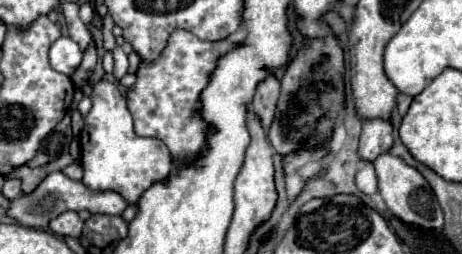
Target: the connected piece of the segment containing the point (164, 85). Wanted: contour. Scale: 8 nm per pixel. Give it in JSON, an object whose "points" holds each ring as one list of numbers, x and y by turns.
{"points":[[176,29,156,61,142,61,136,71,136,83,128,89,126,103,134,117,134,131,140,137,154,137,166,143,172,153,176,171,198,161,206,149,208,133,214,129,200,115,200,93,206,89,216,63,228,51,238,47,236,41,202,41,190,31]]}

